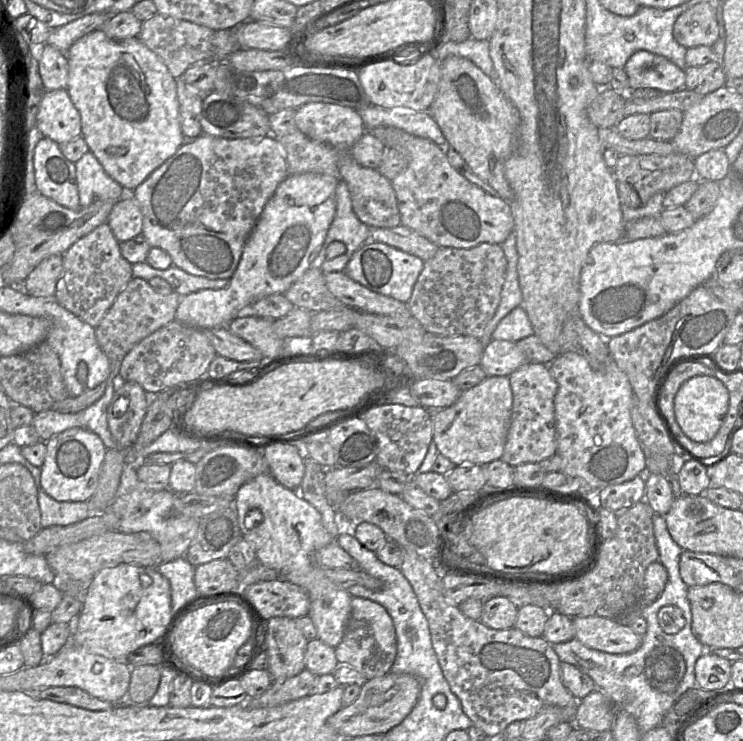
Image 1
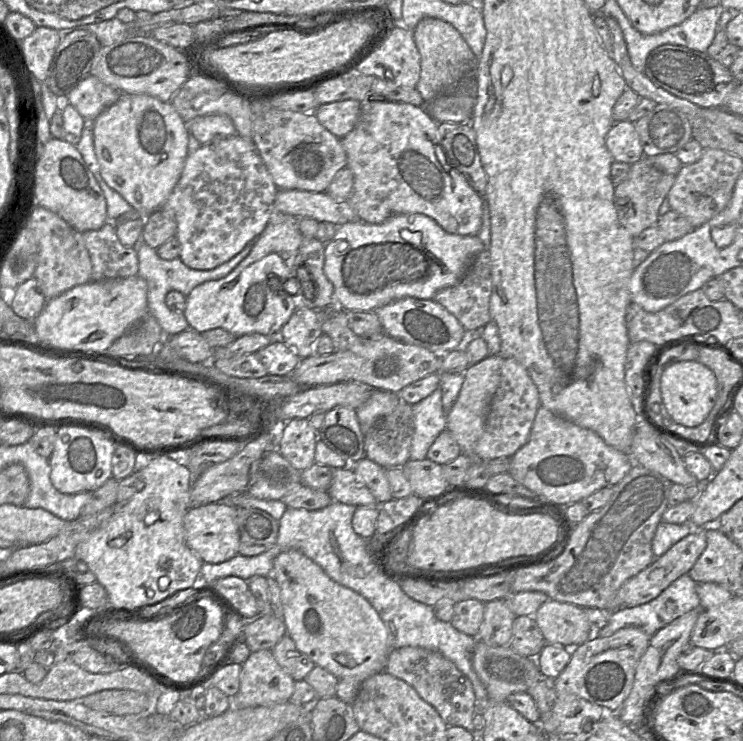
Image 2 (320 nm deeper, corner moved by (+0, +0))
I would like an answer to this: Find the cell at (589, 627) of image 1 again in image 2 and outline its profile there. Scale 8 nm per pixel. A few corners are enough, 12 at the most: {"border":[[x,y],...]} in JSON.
{"border":[[549,599],[534,615],[546,643],[573,649],[594,630],[584,608]]}

